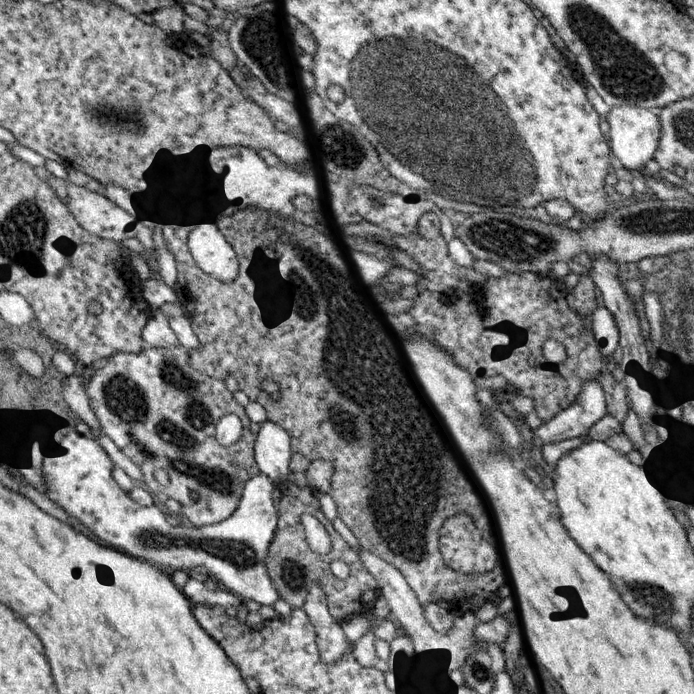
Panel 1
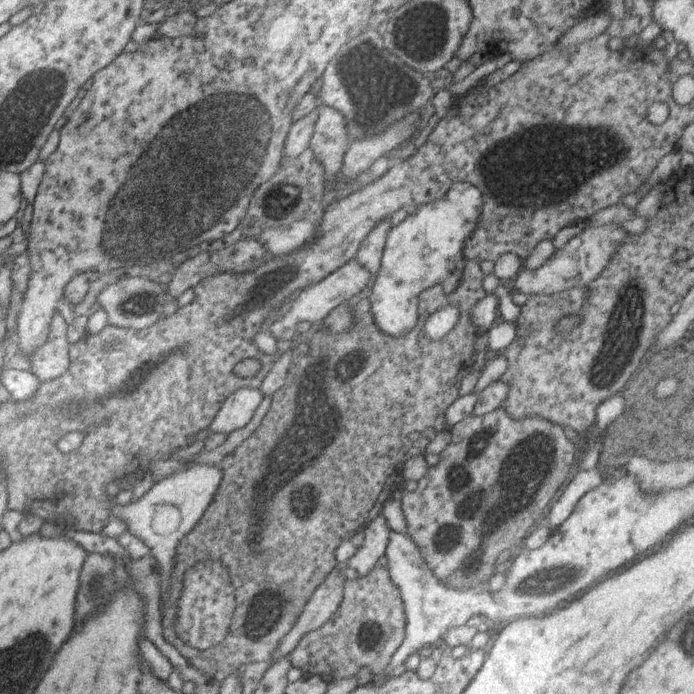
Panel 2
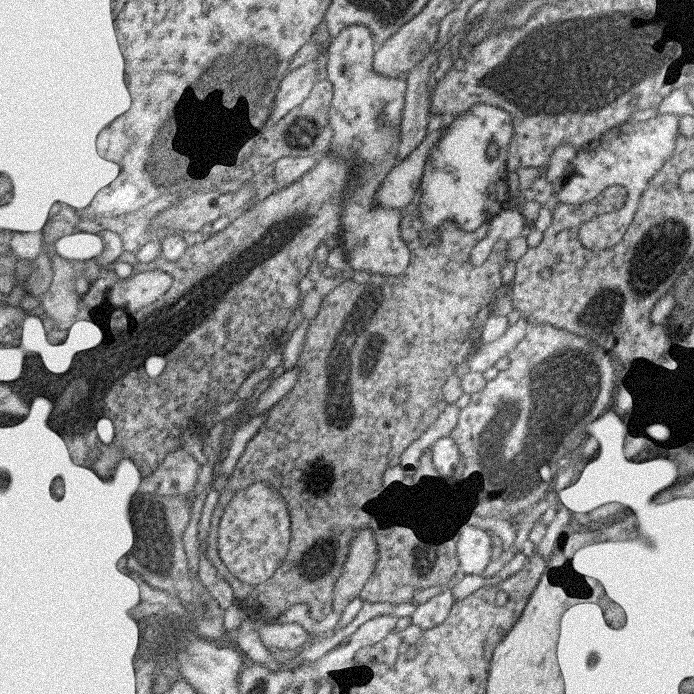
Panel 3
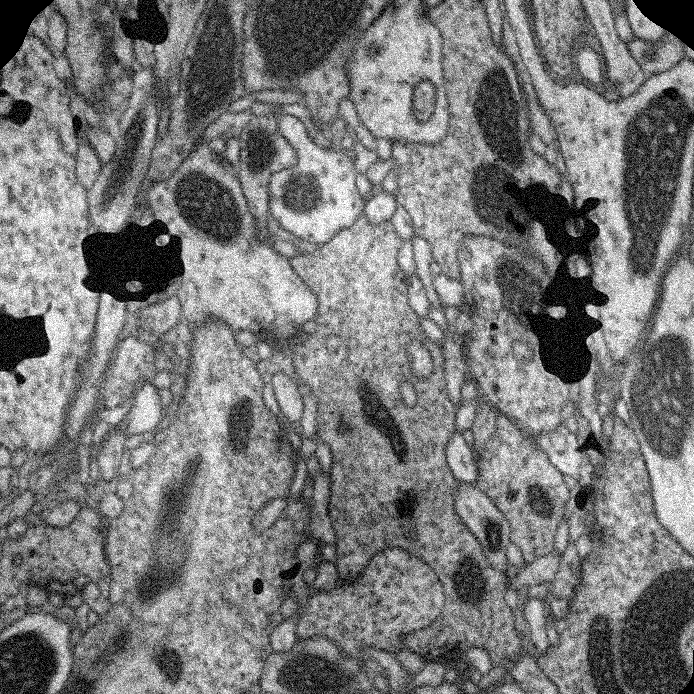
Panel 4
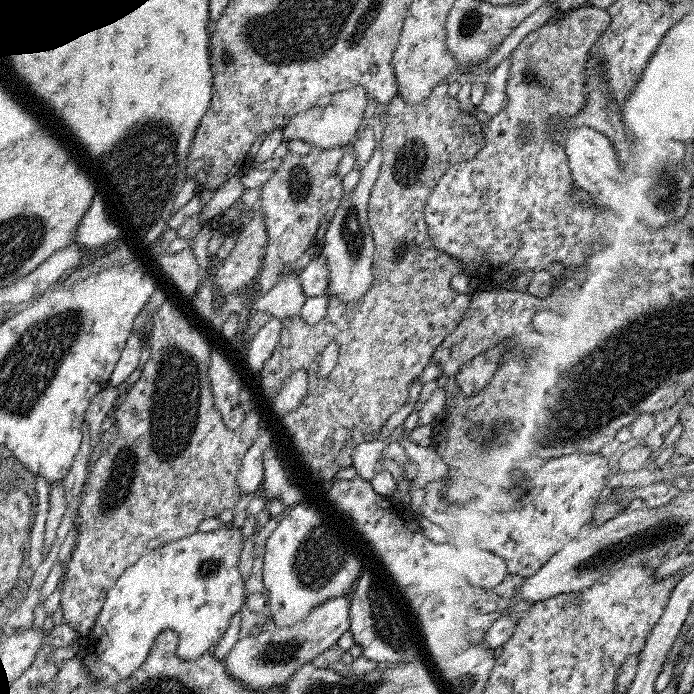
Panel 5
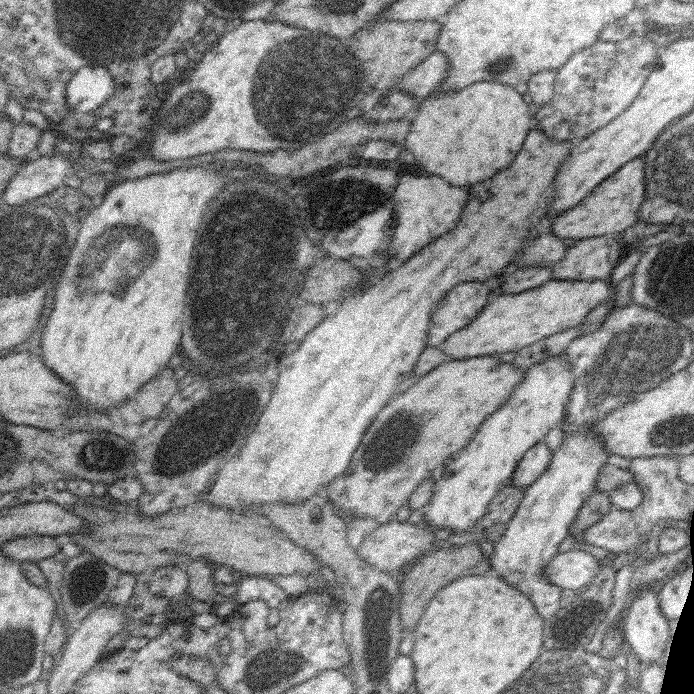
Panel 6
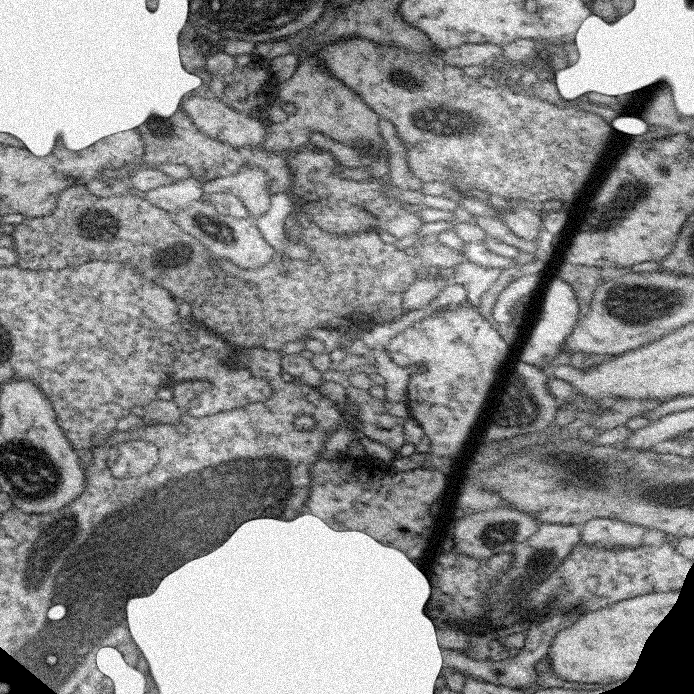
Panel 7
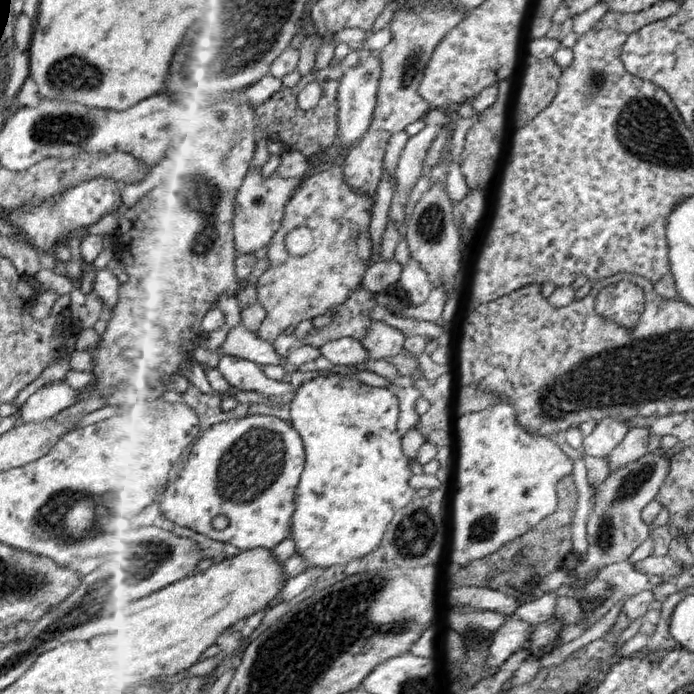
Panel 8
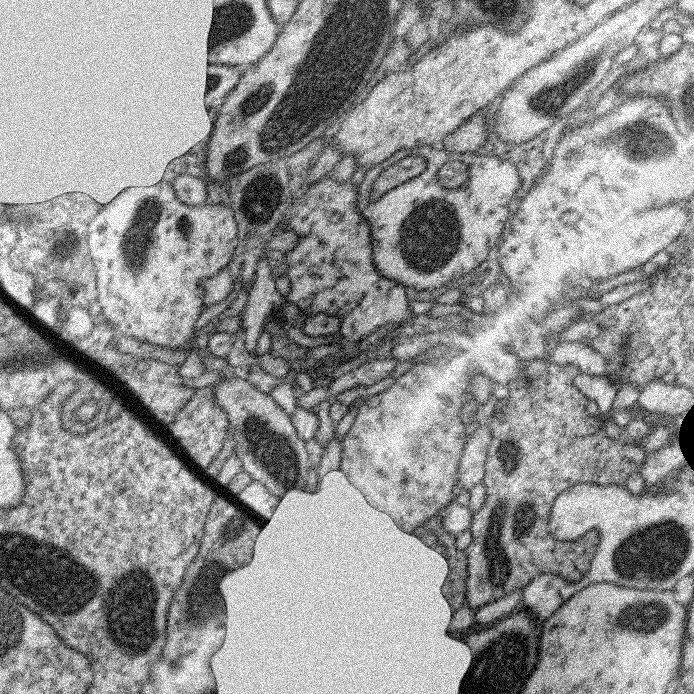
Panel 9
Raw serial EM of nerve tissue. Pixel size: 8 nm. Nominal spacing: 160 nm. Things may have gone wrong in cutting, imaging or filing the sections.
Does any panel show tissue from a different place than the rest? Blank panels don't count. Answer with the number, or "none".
6

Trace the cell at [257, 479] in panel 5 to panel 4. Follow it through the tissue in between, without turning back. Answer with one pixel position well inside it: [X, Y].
[423, 251]

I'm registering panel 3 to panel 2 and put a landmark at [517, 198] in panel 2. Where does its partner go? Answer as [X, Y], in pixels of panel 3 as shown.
[543, 109]

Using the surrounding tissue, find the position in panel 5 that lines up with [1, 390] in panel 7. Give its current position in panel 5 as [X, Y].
[617, 150]

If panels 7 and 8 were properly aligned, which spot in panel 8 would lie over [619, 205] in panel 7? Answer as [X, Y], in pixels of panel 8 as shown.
[93, 492]

